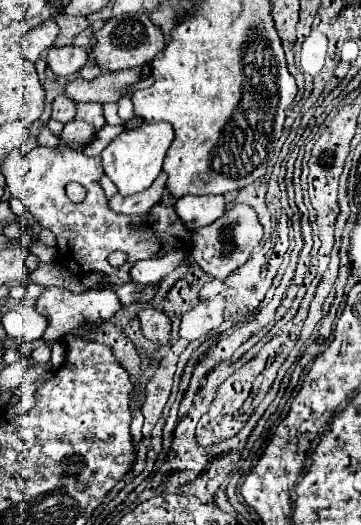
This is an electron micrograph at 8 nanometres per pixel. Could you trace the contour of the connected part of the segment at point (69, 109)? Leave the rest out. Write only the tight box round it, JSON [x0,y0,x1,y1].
[53,96,77,124]

